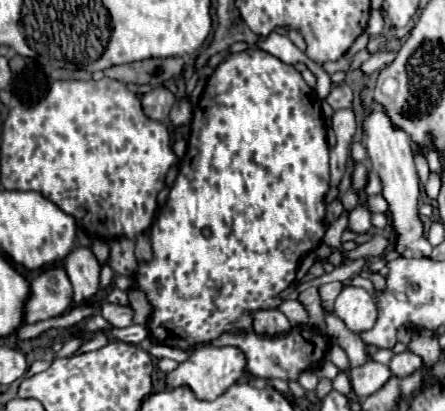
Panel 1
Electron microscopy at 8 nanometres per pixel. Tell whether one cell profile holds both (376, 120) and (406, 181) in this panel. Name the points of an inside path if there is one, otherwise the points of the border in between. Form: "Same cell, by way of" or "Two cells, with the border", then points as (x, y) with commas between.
Same cell, by way of (393, 142), (407, 181)

